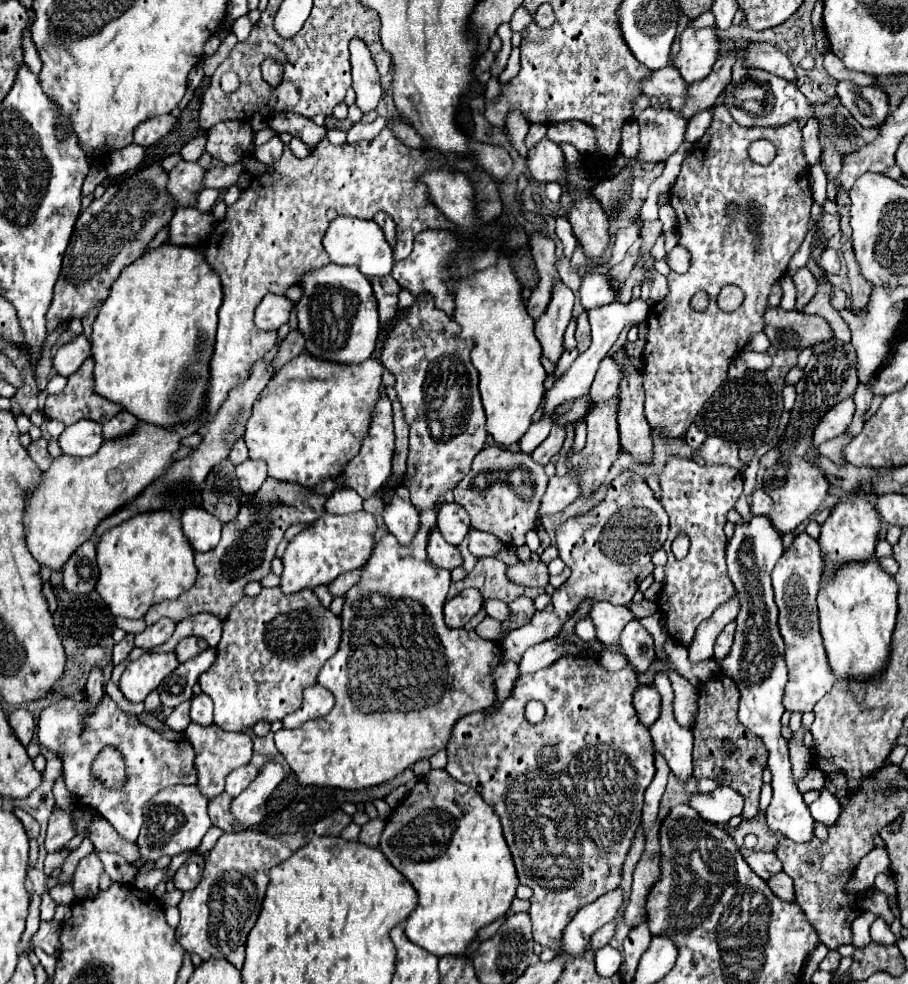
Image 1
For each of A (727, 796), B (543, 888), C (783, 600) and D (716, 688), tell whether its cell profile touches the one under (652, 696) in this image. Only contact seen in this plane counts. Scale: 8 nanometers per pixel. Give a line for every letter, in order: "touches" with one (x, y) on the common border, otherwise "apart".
A: apart
B: touches (635, 709)
C: apart
D: apart

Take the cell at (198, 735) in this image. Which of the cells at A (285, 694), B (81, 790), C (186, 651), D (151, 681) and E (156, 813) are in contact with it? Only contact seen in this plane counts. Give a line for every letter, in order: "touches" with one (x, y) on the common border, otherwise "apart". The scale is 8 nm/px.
A: touches (230, 731)
B: touches (194, 757)
C: apart
D: apart
E: touches (201, 791)

